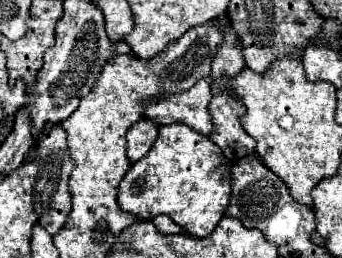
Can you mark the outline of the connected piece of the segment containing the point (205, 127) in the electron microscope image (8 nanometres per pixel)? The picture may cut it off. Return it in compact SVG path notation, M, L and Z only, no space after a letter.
M206 80L196 82L194 88L182 92L182 94L160 94L146 106L146 120L152 120L156 124L174 124L184 122L186 126L210 134L212 132L212 118L208 114L208 102L210 102L210 84Z

